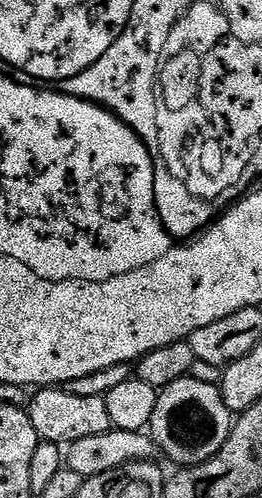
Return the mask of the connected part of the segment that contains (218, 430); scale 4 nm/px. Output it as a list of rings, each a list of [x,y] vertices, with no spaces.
[[[189,375],[172,382],[172,386],[159,391],[156,398],[156,410],[152,410],[148,435],[161,455],[163,452],[172,463],[178,464],[174,466],[194,468],[198,464],[207,464],[222,449],[224,442],[228,442],[231,427],[232,413],[224,402],[221,387],[217,384],[197,381]]]

